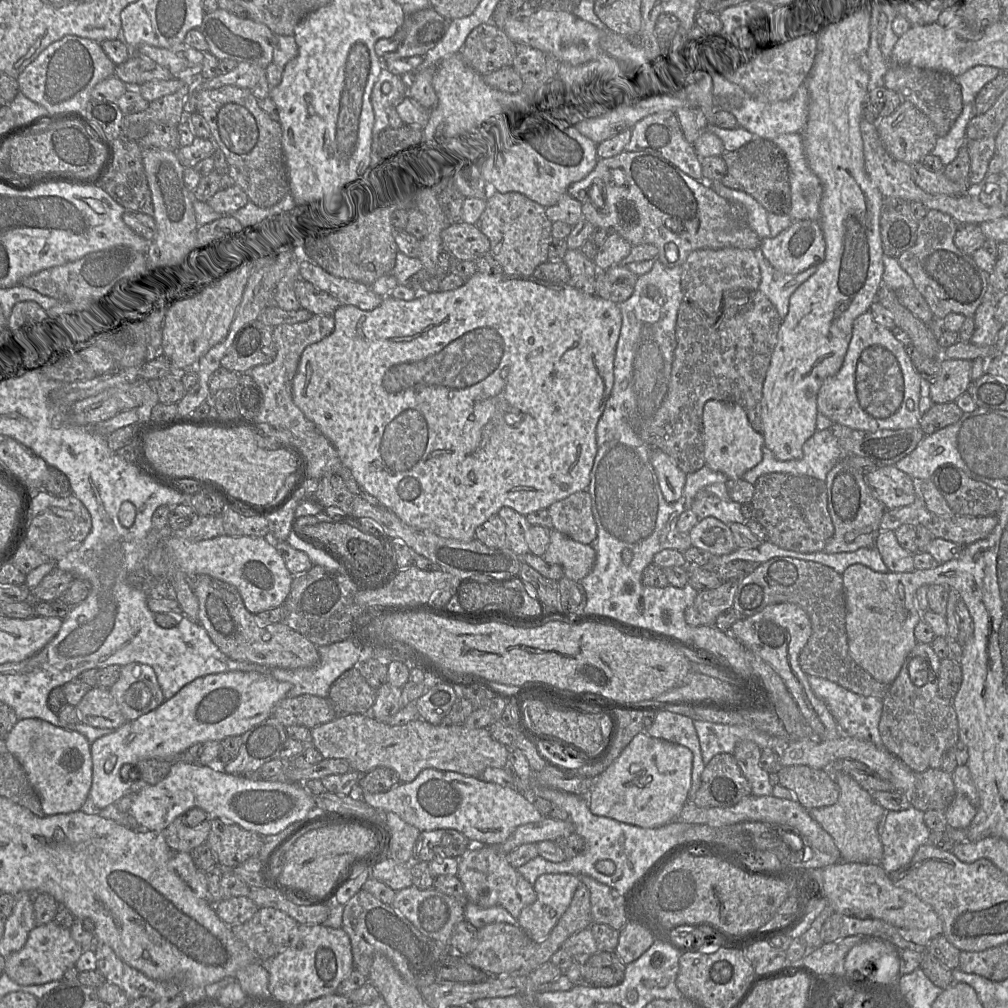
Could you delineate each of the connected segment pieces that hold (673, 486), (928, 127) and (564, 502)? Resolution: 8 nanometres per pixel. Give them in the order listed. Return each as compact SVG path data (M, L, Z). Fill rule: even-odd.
M651 449L650 462L665 500L677 501L682 495L687 474L670 456L659 449Z
M908 100L876 123L886 151L907 164L922 163L936 145L937 135L929 118Z
M588 490L575 492L554 502L547 509L553 528L569 538L583 544L591 544L596 538L597 525Z

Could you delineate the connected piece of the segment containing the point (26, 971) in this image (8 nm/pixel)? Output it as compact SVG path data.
M55 921L36 926L28 936L28 939L17 952L14 952L5 959L4 973L21 986L43 985L52 981L59 981L64 973L71 967L75 966L84 949L71 937L70 929L60 927Z

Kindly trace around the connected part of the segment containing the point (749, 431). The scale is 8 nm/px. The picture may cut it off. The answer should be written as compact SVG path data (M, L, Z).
M709 400L703 408L703 444L705 465L716 472L723 473L728 479L739 479L762 460L764 439L761 433L750 426L744 409L735 403Z

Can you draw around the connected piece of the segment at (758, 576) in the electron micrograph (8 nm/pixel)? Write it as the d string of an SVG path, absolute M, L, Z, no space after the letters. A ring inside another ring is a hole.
M774 557L760 565L744 577L737 586L733 608L742 618L752 616L768 605L792 603L800 606L808 615L812 633L799 654L799 664L808 676L816 676L830 680L838 685L863 696L884 699L890 685L875 680L851 658L846 634L846 599L842 575L829 566L791 557Z

